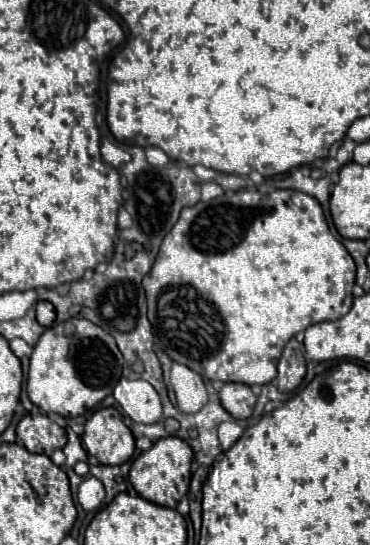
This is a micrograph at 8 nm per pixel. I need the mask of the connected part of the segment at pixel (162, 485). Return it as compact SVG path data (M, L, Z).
M167 436L153 442L153 446L147 452L141 452L135 458L128 473L128 481L133 484L133 488L141 498L159 506L175 508L189 490L191 460L193 460L193 450L189 448L189 444L185 444L185 440L177 436Z

